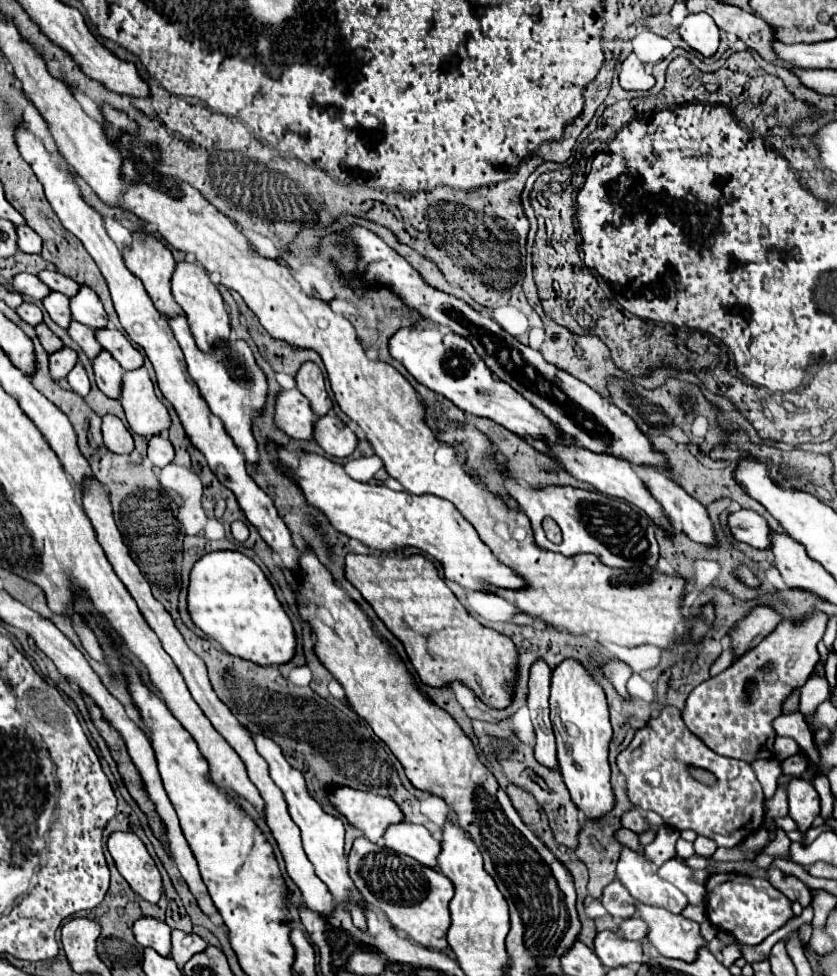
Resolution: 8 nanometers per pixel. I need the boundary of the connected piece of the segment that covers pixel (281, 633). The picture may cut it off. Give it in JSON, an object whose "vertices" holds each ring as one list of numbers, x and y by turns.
{"vertices":[[239,551,207,553,191,571,189,613,195,625,221,647,255,665,285,665,295,657,297,637,275,589,259,565]]}

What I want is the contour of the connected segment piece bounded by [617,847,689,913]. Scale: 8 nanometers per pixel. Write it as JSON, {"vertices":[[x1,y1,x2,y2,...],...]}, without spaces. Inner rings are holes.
{"vertices":[[623,847,621,861,617,863,617,879,629,889,629,893,643,905,663,907,671,913,681,913,687,907,687,897,669,881,657,875,657,865,643,853,635,853]]}

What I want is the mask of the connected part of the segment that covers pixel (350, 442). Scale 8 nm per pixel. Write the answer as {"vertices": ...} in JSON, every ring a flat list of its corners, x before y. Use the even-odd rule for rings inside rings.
{"vertices":[[327,413,317,421,315,441,327,455,333,455,337,459,349,457,357,447,355,433,335,413]]}

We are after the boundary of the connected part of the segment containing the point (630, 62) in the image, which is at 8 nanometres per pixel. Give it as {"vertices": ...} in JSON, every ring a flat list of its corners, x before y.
{"vertices":[[631,53,619,69,619,83,627,91,649,91,655,85,653,75,647,71,647,67,639,61,635,53]]}

